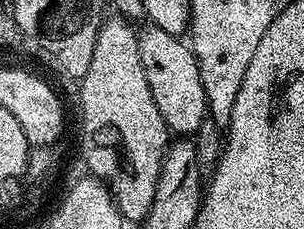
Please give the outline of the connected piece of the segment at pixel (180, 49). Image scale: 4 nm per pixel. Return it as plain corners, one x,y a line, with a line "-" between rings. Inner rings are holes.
150,23
146,30
138,33
138,46
144,75
148,75
148,87
152,87
156,107
160,107
167,129
174,135
197,134
198,128
208,119
208,106
200,67
189,44
182,37
174,37

